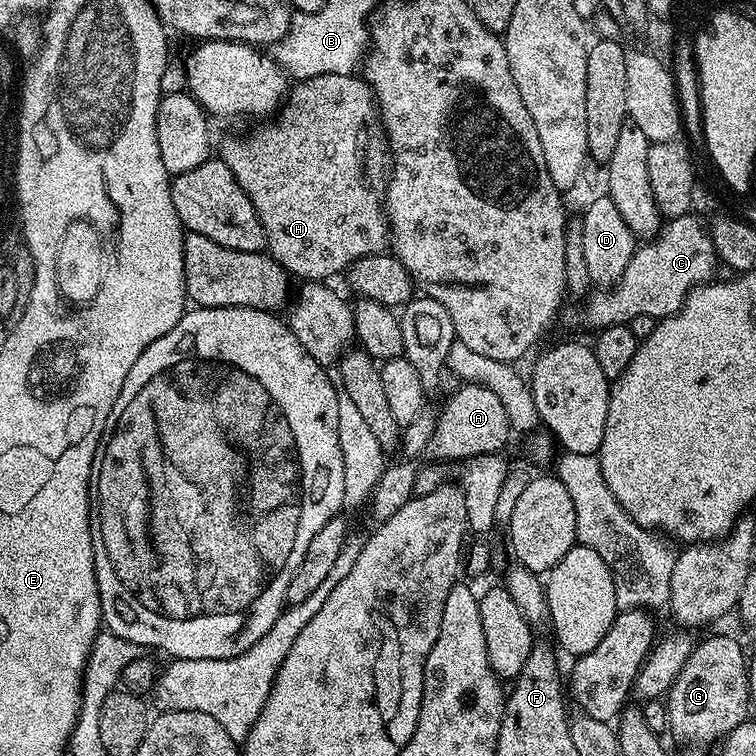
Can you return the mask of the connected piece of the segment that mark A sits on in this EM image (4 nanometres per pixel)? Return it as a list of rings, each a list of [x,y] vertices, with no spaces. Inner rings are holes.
[[[461,383],[459,387],[438,412],[434,434],[430,434],[427,455],[436,462],[465,462],[476,455],[499,453],[510,437],[508,411],[494,390],[481,384]]]

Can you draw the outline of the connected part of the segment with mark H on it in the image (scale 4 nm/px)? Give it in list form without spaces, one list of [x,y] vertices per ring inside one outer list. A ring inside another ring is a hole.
[[[328,73],[310,77],[309,80],[301,80],[291,89],[290,95],[283,101],[278,115],[261,124],[264,125],[261,128],[254,129],[249,136],[232,136],[229,140],[222,141],[221,144],[219,141],[218,156],[226,166],[230,166],[230,174],[234,174],[234,178],[238,182],[238,186],[242,186],[246,198],[250,198],[250,202],[258,214],[258,222],[262,222],[268,255],[277,260],[290,277],[297,281],[328,282],[331,281],[331,276],[336,276],[339,272],[340,275],[347,273],[349,266],[358,262],[358,258],[383,253],[390,244],[388,218],[384,214],[384,201],[382,199],[382,185],[385,183],[386,176],[385,173],[382,174],[376,169],[374,161],[368,160],[364,164],[364,148],[370,155],[376,156],[380,152],[380,147],[383,149],[386,144],[384,126],[380,123],[380,110],[376,102],[376,96],[372,92],[372,85],[356,74],[348,76],[346,74]]]

